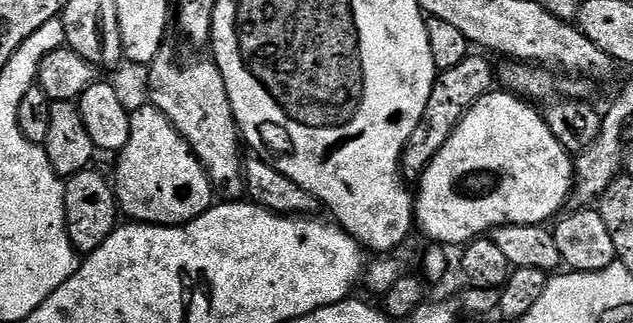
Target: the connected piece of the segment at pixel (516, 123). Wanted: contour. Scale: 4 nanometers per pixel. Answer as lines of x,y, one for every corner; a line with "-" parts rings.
508,90
488,92
455,126
451,138
422,174
415,192
415,224
441,246
464,246
508,224
539,224
552,221
571,200
574,157
551,134
544,115
532,103

